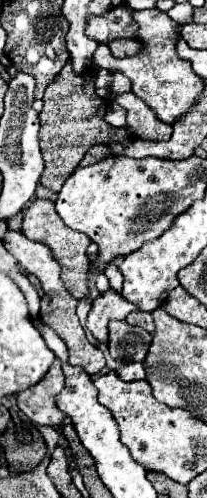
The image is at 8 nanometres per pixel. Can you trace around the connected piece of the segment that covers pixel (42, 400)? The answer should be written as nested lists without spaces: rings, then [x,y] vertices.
[[[56,359],[48,375],[34,387],[22,391],[18,395],[18,407],[26,413],[26,417],[38,425],[60,427],[66,415],[58,409],[56,397],[64,387],[64,373],[60,361]]]

